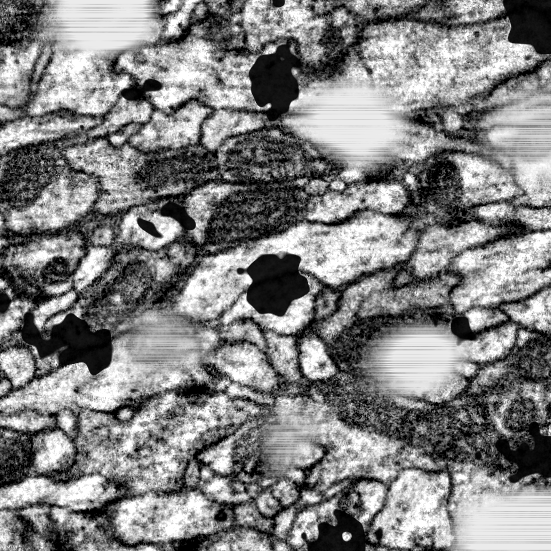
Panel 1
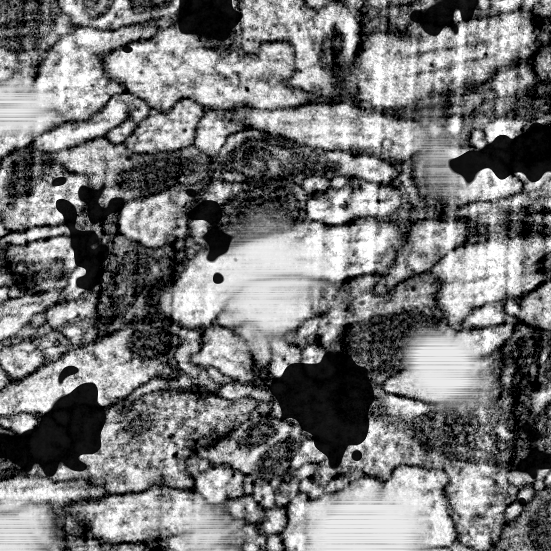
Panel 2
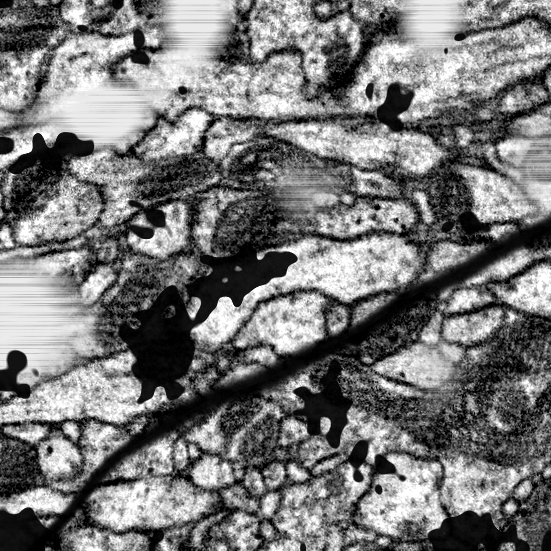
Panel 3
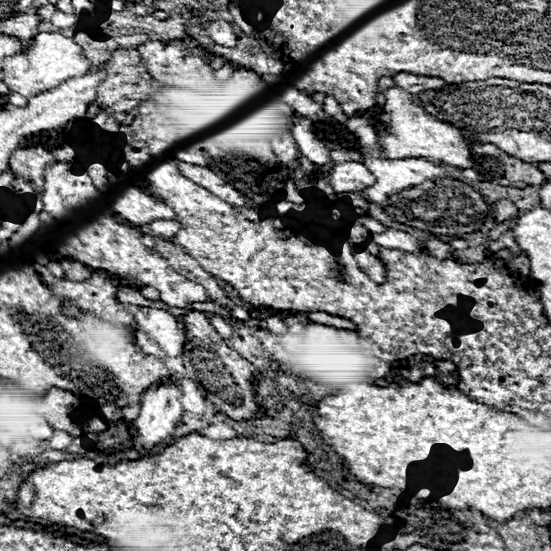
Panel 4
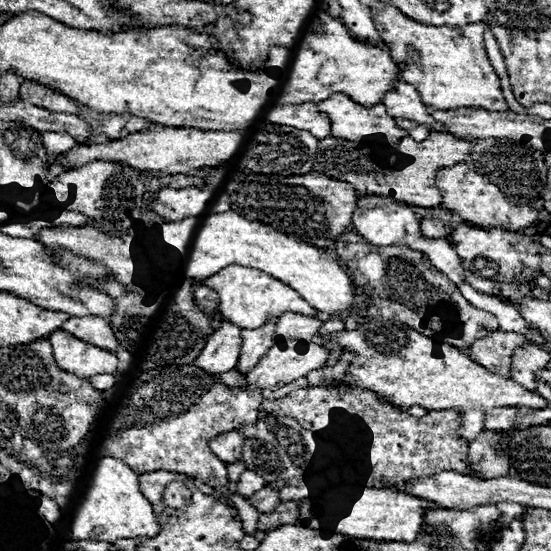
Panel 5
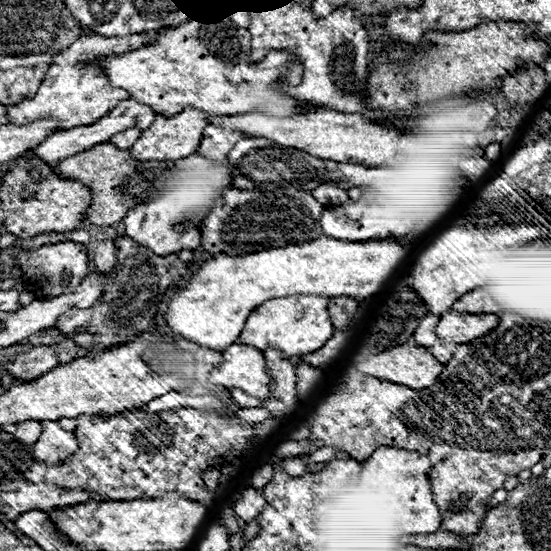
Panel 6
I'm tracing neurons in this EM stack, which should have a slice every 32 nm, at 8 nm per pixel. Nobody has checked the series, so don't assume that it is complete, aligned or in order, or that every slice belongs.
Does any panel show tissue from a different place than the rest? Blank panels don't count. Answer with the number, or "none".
4

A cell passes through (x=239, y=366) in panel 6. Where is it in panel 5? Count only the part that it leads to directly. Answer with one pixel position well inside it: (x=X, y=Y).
(x=288, y=360)

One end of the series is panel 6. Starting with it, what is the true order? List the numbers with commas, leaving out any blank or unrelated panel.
6, 2, 3, 1, 5

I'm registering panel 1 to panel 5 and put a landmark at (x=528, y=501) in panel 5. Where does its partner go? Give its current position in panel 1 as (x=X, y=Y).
(x=17, y=503)

